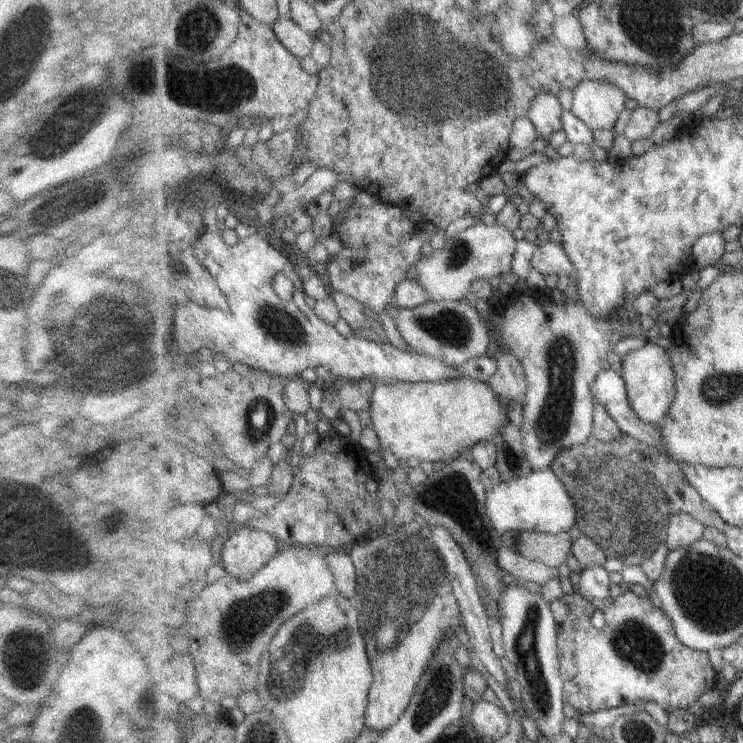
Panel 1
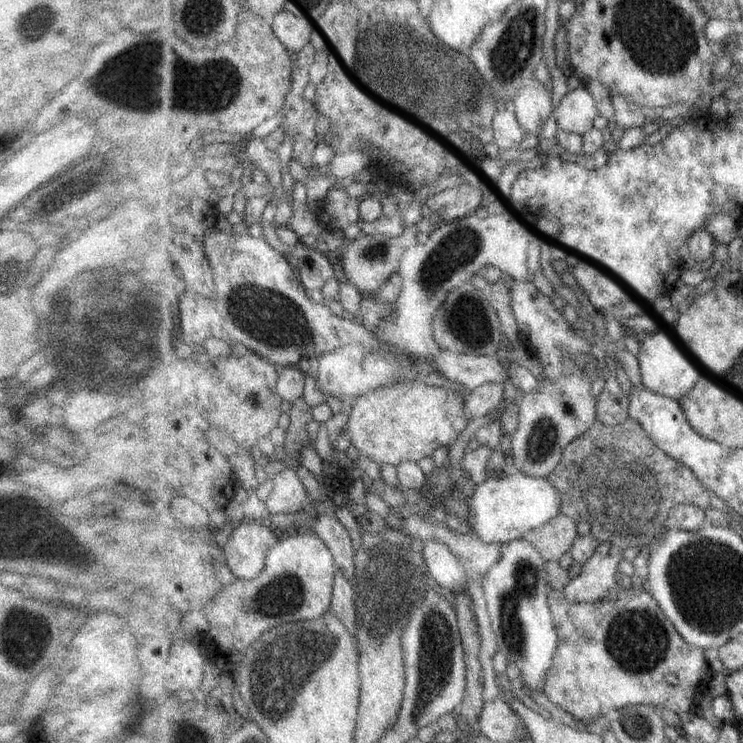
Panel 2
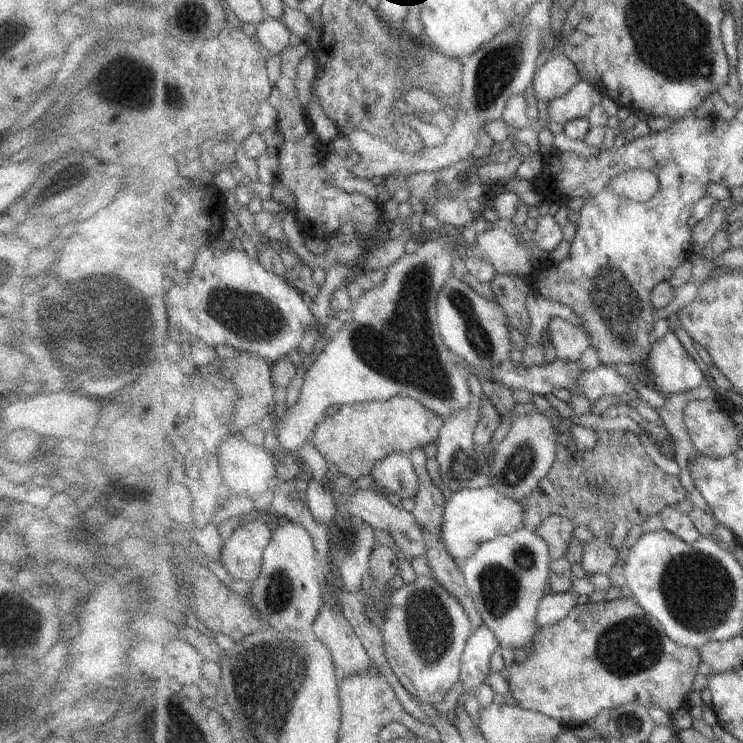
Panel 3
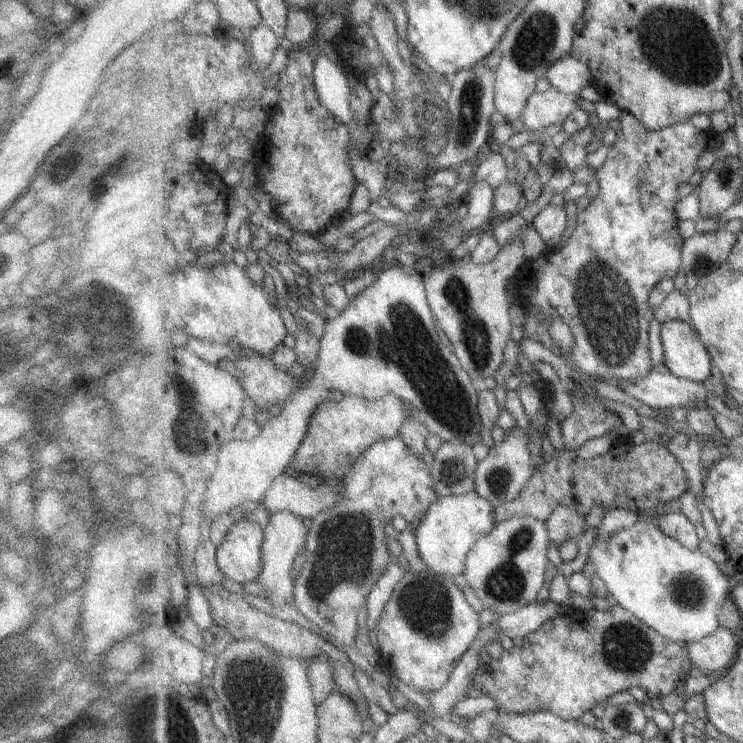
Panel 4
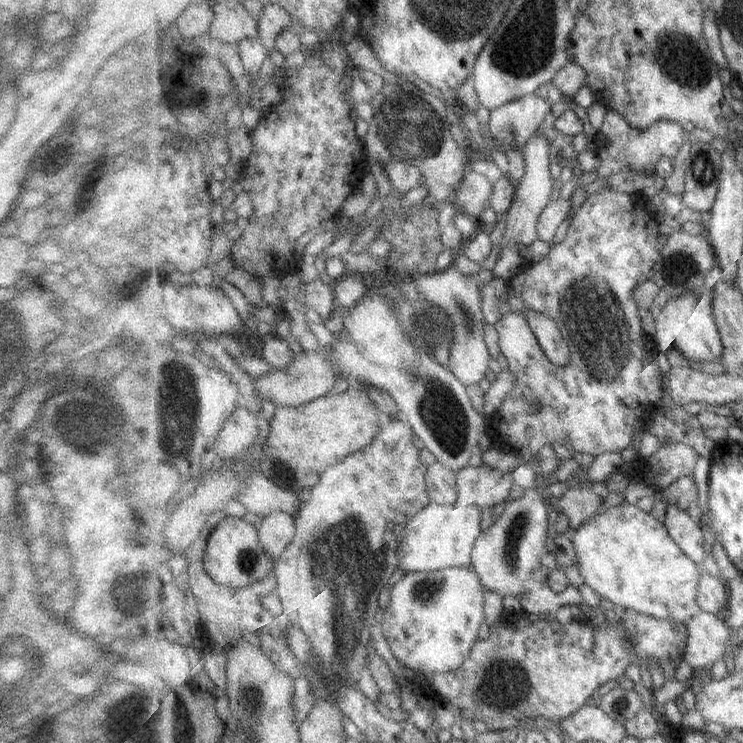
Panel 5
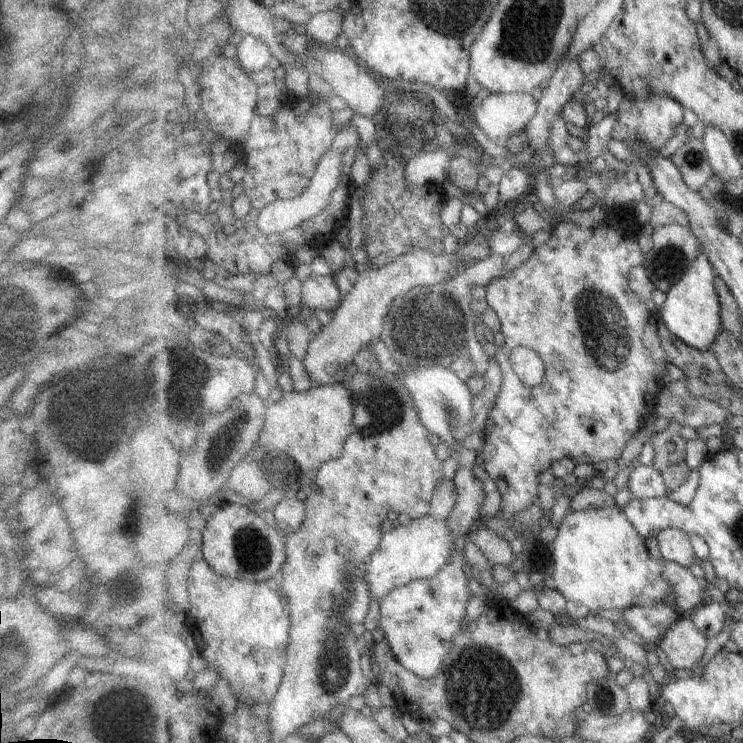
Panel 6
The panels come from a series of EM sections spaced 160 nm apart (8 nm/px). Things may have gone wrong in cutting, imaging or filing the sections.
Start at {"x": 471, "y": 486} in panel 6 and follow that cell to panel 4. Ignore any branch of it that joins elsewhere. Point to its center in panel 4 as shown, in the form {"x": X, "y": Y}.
{"x": 502, "y": 475}

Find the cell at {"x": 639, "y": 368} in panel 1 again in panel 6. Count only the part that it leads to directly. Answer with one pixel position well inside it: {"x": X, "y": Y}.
{"x": 692, "y": 310}

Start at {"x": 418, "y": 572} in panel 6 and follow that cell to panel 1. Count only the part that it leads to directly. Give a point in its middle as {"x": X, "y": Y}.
{"x": 541, "y": 502}

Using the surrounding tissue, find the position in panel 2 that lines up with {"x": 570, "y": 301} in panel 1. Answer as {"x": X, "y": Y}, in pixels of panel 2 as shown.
{"x": 581, "y": 290}

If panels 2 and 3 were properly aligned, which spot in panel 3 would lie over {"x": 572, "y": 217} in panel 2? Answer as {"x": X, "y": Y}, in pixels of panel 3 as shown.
{"x": 583, "y": 206}

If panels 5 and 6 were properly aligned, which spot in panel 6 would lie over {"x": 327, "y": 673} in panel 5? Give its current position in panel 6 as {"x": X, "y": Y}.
{"x": 320, "y": 679}

